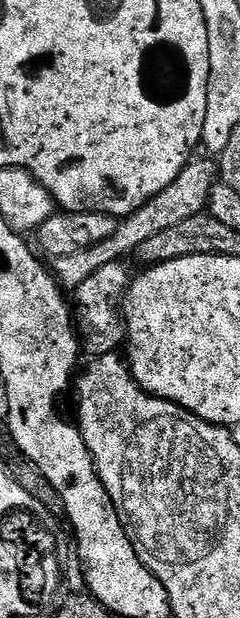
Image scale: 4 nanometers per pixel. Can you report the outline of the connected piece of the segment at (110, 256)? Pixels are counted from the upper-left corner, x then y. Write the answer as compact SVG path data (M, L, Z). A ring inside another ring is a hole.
M191 160L190 164L184 167L184 171L180 171L178 178L172 183L168 183L168 187L164 187L164 191L160 191L160 195L148 199L148 203L144 203L144 207L140 207L135 213L130 213L127 217L121 218L116 231L108 239L95 243L94 246L86 248L85 251L73 255L64 255L64 259L53 259L52 272L63 290L78 289L80 283L84 283L84 279L88 279L88 275L100 271L100 267L108 267L108 263L122 261L125 258L125 253L133 254L140 243L152 239L152 235L160 235L160 231L184 223L184 219L203 212L209 203L210 192L219 180L220 169L215 162L213 165L210 161L198 160Z

